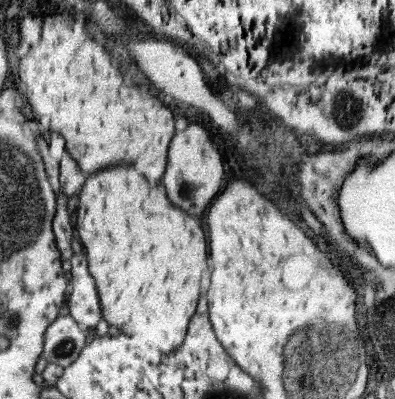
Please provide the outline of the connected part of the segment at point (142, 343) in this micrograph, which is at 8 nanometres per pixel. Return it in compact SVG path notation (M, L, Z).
M115 165L109 169L103 169L101 173L93 173L89 177L89 181L85 181L85 187L82 188L79 199L81 203L74 214L74 231L76 239L83 246L85 257L87 257L87 269L95 278L97 291L101 300L102 319L108 321L109 327L116 327L121 331L121 335L127 337L135 337L137 339L137 347L143 349L156 349L158 352L171 353L175 348L179 348L185 333L187 333L187 325L189 319L193 317L195 309L197 309L197 297L199 297L199 287L201 287L201 275L204 274L205 265L207 265L207 239L201 231L201 225L195 221L195 217L191 217L189 213L185 213L183 209L171 205L171 201L167 199L163 180L159 179L155 187L151 187L153 181L149 181L149 173L145 173L145 169L141 169L141 165L137 165L137 169L133 165Z

